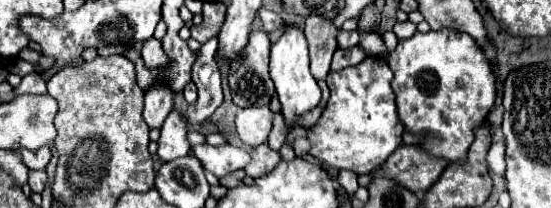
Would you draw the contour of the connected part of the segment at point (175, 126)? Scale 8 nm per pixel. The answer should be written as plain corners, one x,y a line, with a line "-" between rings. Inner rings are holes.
171,111
161,127
161,139
157,155
163,163
169,163
177,157
185,157
191,145
187,141
187,123
177,111

